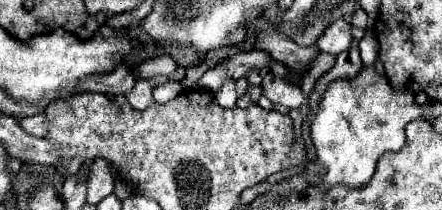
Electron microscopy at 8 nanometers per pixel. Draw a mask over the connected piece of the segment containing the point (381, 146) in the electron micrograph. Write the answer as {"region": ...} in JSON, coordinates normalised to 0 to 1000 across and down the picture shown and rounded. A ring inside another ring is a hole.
{"region":[[[821,319],[799,376],[749,386],[704,595],[717,757],[735,814],[717,890],[744,900],[767,871],[808,900],[830,881],[848,824],[853,757],[876,719],[912,700],[916,605],[943,557],[952,557],[952,510],[939,490],[939,452],[921,424],[889,424],[848,319]]]}

